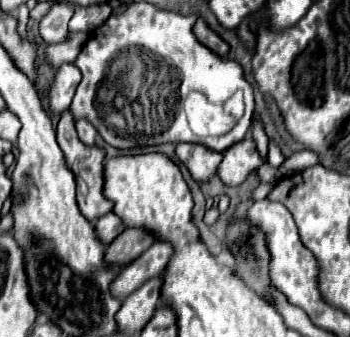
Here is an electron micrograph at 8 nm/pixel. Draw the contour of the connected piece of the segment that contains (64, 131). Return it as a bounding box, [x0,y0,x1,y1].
[57,109,113,221]

